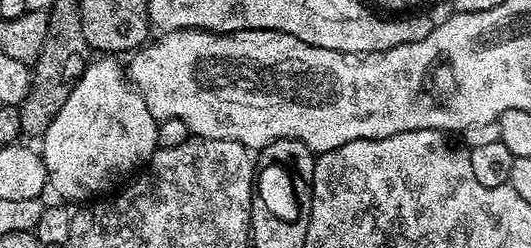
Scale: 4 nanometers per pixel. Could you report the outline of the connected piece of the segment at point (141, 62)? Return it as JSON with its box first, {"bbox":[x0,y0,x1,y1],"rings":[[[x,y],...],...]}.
{"bbox":[126,30,388,154],"rings":[[[238,30],[237,32],[165,32],[157,35],[143,48],[131,53],[126,64],[126,75],[133,88],[140,93],[146,102],[150,114],[157,122],[161,120],[181,120],[186,122],[189,133],[193,137],[229,140],[246,146],[249,150],[259,150],[270,142],[290,138],[301,140],[306,147],[319,154],[329,152],[346,142],[355,140],[381,140],[388,132],[388,56],[377,56],[375,52],[339,52],[338,50],[322,50],[322,46],[310,46],[310,42],[302,42],[294,38],[294,34],[282,34],[274,30]]]}

